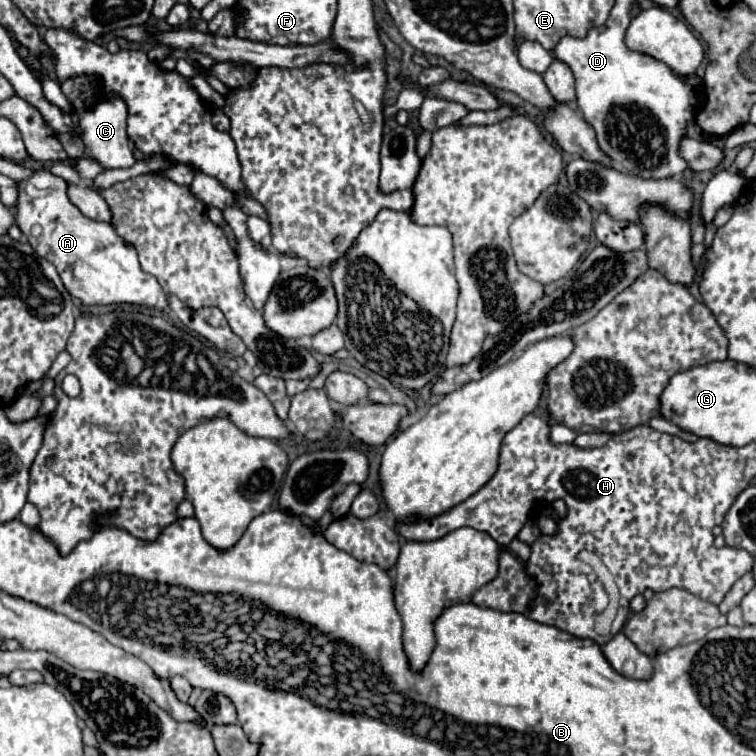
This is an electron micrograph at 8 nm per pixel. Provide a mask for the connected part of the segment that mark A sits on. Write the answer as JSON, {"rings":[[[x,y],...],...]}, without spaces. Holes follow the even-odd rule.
{"rings":[[[36,169],[26,181],[18,183],[16,225],[28,237],[34,251],[48,259],[60,273],[64,287],[84,305],[136,303],[164,309],[168,297],[158,281],[140,269],[136,251],[126,245],[110,223],[88,219],[66,197],[66,181],[46,169]],[[40,225],[42,235],[34,237],[32,227]]]}

